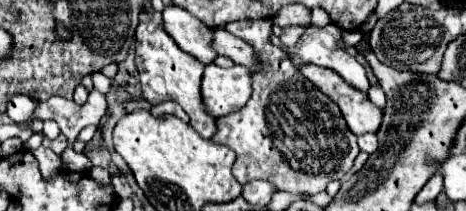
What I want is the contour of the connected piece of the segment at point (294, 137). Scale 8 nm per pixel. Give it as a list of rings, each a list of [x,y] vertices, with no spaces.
[[[242,20],[226,24],[226,30],[254,48],[258,68],[252,72],[252,96],[244,108],[218,118],[212,142],[236,152],[232,174],[240,184],[268,180],[278,190],[292,194],[316,194],[330,180],[342,178],[360,148],[348,130],[340,108],[306,80],[290,62],[286,52],[272,42],[272,20]]]

